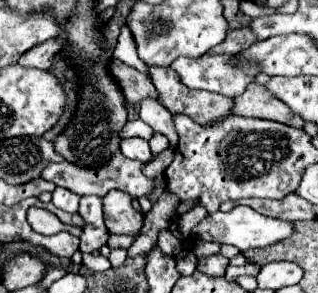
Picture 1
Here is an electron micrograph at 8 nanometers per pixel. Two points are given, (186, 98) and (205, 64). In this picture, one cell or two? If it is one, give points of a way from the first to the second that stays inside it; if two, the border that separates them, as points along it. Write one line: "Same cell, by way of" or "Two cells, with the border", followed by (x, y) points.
Two cells, with the border (170, 66), (180, 76), (182, 83), (189, 88), (206, 90), (233, 98)

